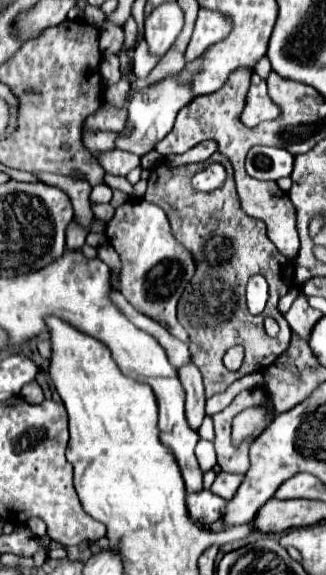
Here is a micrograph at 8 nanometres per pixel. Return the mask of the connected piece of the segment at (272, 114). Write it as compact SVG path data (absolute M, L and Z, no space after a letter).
M253 74L251 88L245 98L245 108L241 112L241 122L253 128L265 120L275 120L277 116L279 116L279 108L269 100L267 84L257 74Z

